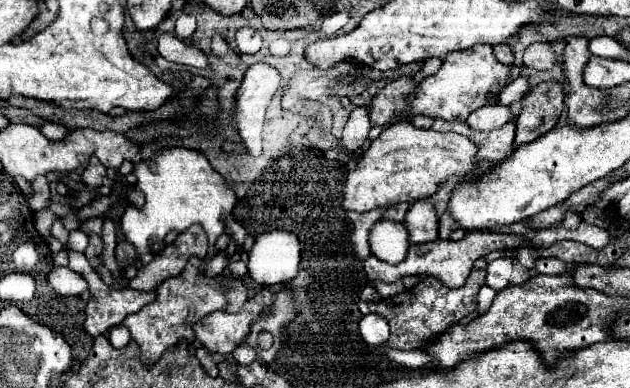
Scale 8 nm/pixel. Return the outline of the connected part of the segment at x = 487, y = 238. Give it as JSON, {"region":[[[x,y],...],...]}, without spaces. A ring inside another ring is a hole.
{"region":[[[467,231],[463,239],[459,241],[449,241],[449,239],[437,239],[437,241],[431,241],[431,243],[421,243],[421,245],[411,245],[409,249],[409,255],[405,261],[401,261],[399,265],[389,265],[389,263],[381,263],[379,259],[375,259],[373,255],[363,263],[365,267],[365,273],[367,277],[373,281],[373,279],[381,279],[381,281],[387,281],[387,283],[393,283],[393,281],[399,281],[401,277],[405,275],[433,275],[437,277],[439,281],[443,281],[447,287],[451,289],[457,289],[457,287],[463,287],[465,279],[469,277],[471,269],[473,269],[473,263],[491,253],[491,251],[499,251],[499,249],[517,249],[521,245],[531,245],[527,239],[523,239],[521,235],[517,233],[485,233],[485,231]]]}

